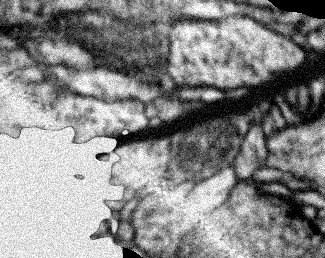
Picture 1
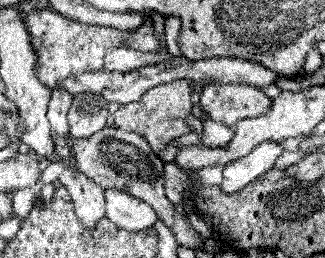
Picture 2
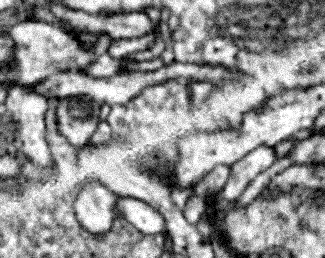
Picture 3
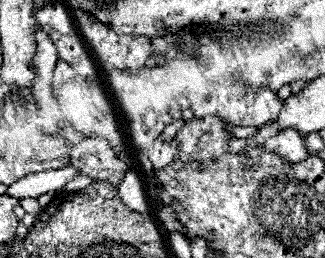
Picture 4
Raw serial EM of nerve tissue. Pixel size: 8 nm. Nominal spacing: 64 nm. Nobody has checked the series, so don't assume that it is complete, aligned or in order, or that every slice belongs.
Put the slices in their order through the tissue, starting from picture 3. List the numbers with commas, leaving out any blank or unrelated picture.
3, 2, 4, 1

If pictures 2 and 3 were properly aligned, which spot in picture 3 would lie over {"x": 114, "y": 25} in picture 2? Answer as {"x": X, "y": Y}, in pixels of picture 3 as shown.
{"x": 112, "y": 31}

